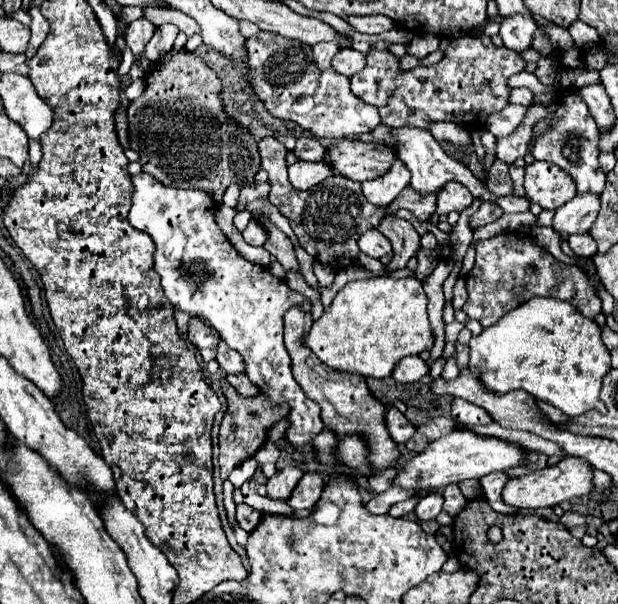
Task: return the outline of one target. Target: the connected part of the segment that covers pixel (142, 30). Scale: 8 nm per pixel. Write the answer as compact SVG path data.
M141 17L141 19L133 21L133 23L129 23L129 27L127 27L127 37L125 37L129 49L133 51L135 59L141 63L141 67L143 67L145 73L151 69L153 63L147 61L147 59L143 59L141 55L143 55L145 45L147 45L149 39L153 37L153 31L155 31L155 25L153 25L151 21L147 21L145 17Z

